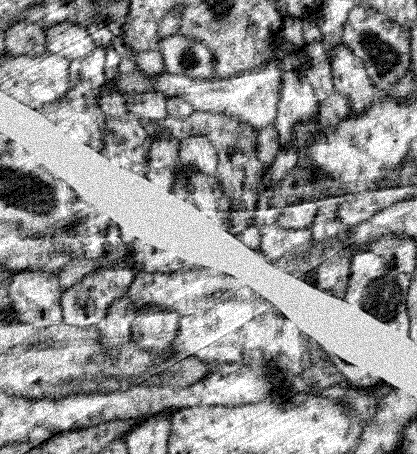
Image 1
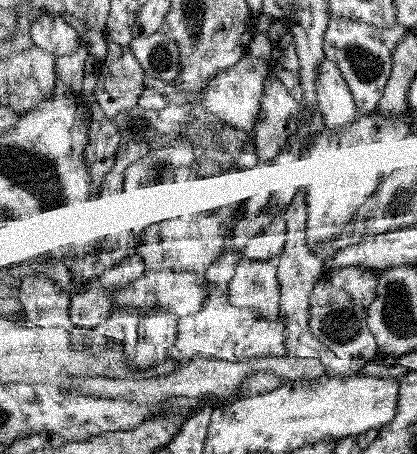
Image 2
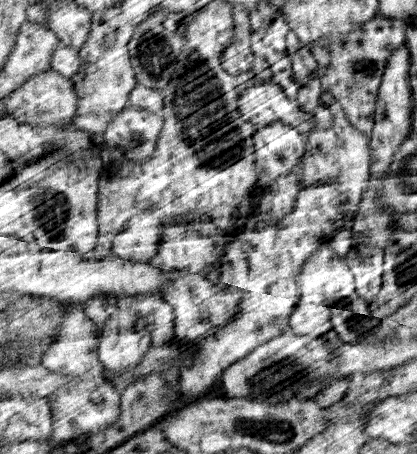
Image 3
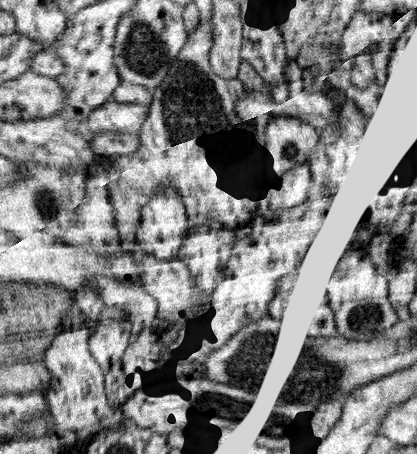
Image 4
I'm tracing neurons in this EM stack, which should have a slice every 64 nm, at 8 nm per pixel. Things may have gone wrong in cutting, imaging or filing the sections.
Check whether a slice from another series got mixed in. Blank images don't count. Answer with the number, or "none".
none

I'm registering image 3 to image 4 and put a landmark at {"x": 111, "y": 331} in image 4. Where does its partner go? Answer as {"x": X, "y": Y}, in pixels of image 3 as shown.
{"x": 122, "y": 342}

